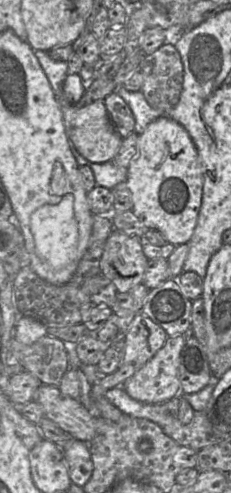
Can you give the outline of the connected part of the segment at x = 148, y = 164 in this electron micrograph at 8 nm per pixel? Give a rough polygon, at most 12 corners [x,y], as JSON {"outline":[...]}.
{"outline":[[162,116],[139,135],[132,211],[188,243],[203,167],[187,130]]}

